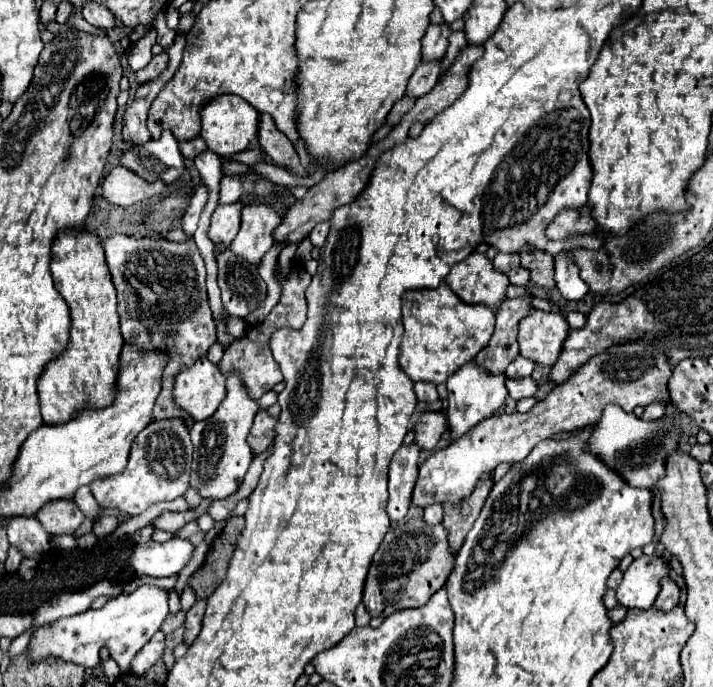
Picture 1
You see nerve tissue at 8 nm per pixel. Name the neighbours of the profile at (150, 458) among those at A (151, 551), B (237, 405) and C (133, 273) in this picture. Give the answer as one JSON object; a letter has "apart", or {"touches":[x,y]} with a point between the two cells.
{"A":"apart","B":{"touches":[192,458]},"C":{"touches":[174,417]}}

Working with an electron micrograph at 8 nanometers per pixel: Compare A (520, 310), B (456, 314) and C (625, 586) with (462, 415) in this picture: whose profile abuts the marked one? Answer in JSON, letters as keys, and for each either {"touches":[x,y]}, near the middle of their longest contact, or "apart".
{"A":{"touches":[486,369]},"B":{"touches":[458,369]},"C":"apart"}

